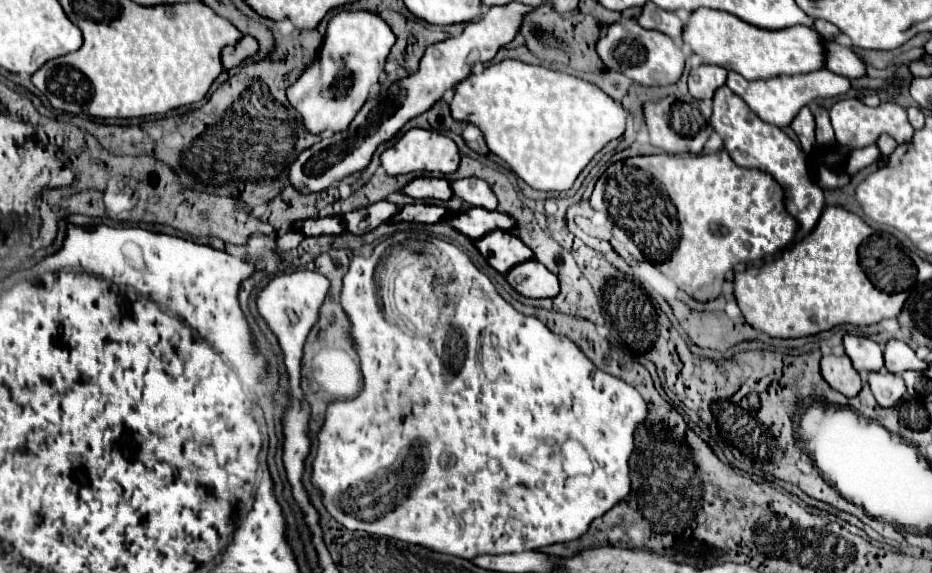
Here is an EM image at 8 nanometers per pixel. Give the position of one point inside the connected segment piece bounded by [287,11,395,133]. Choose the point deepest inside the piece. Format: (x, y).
(333, 88)

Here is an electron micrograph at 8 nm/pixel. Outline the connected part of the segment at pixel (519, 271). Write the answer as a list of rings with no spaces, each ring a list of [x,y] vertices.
[[[525,261],[507,273],[509,285],[525,297],[555,297],[559,279],[539,261]]]

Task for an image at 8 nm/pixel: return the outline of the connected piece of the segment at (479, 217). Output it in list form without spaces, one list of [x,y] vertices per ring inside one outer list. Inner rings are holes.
[[[471,207],[467,213],[453,213],[449,217],[449,223],[471,239],[479,239],[485,233],[491,233],[493,229],[505,229],[505,231],[515,229],[513,217],[499,211],[487,211],[481,207]]]

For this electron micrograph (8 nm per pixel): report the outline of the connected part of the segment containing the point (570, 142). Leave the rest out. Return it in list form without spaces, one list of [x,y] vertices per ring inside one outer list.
[[[515,59],[491,65],[455,89],[451,115],[477,125],[487,147],[539,191],[571,189],[595,153],[625,133],[629,115],[623,105],[591,81]]]

